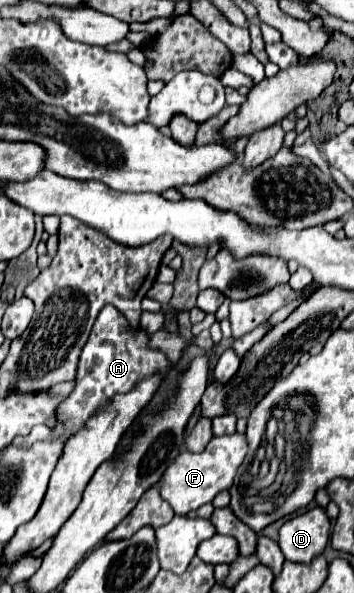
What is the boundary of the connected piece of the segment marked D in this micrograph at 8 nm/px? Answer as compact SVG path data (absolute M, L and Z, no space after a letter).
M315 506L287 520L279 530L279 548L289 562L309 564L319 556L331 532L331 520L321 506Z

